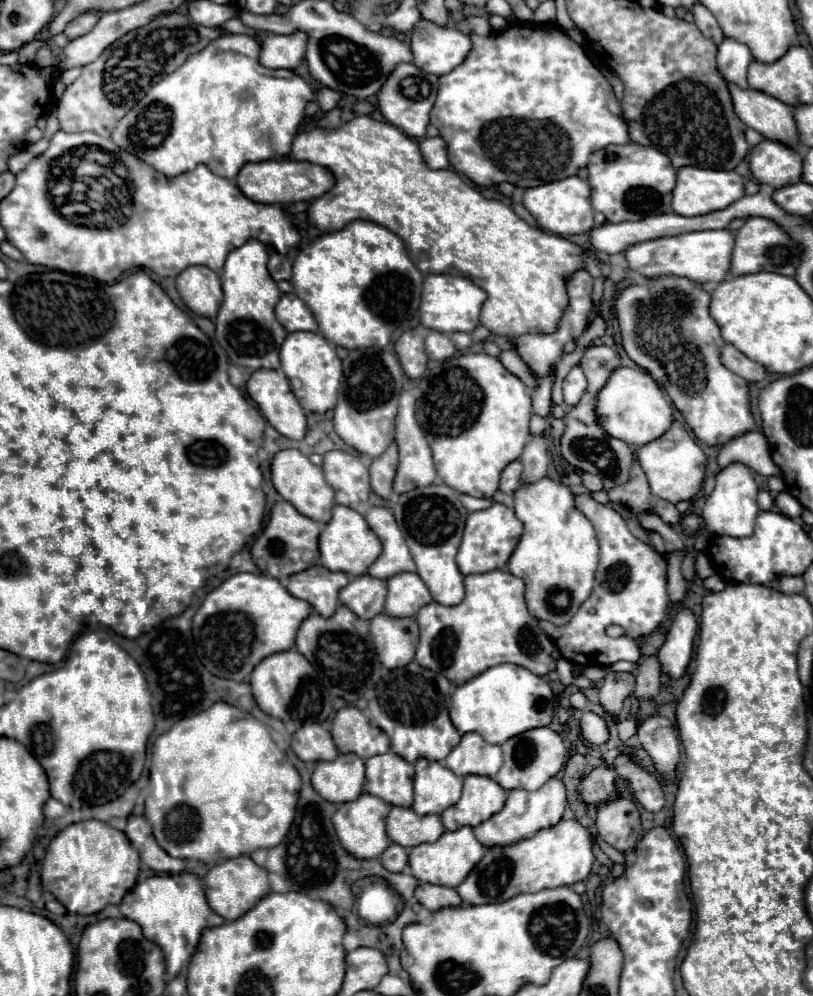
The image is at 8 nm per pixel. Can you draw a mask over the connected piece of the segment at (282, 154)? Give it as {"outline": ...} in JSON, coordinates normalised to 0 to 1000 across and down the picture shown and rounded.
{"outline":[[[278,34],[278,36],[271,36],[271,40],[263,40],[261,44],[256,44],[256,48],[251,48],[251,52],[244,52],[241,56],[234,56],[216,72],[207,74],[202,80],[197,80],[194,84],[189,84],[182,94],[143,124],[140,133],[138,133],[138,143],[153,151],[153,153],[160,153],[165,155],[167,159],[172,159],[177,165],[182,165],[185,169],[189,169],[192,173],[202,175],[204,179],[214,179],[214,177],[221,177],[231,171],[239,171],[244,165],[251,165],[256,167],[266,177],[273,177],[273,179],[290,179],[293,173],[298,171],[300,165],[308,165],[308,163],[325,163],[325,161],[332,161],[332,159],[354,159],[357,155],[357,147],[359,147],[359,141],[369,129],[369,122],[374,120],[374,108],[376,104],[386,98],[386,92],[384,88],[367,76],[362,74],[359,70],[332,70],[332,68],[325,68],[320,62],[317,62],[317,52],[320,52],[320,42],[317,38],[310,38],[310,36],[300,36],[300,34]]]}

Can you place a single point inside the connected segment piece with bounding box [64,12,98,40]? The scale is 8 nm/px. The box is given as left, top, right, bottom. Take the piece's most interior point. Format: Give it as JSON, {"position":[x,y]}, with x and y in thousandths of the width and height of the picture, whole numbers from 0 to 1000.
{"position":[103,23]}

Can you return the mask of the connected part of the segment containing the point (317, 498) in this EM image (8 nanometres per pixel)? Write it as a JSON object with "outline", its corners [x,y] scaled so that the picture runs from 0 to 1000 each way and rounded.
{"outline":[[[344,452],[337,462],[335,462],[335,486],[342,492],[342,496],[357,504],[369,516],[394,524],[403,526],[408,520],[408,510],[411,510],[411,494],[399,482],[399,474],[394,468],[386,468],[374,456],[367,452]]]}

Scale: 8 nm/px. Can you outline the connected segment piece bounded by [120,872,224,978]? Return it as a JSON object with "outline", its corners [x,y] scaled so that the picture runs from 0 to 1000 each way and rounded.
{"outline":[[[236,876],[180,882],[153,900],[148,916],[150,920],[170,926],[177,940],[199,952],[204,962],[204,976],[209,982],[216,982],[226,974],[229,966],[239,960],[251,932],[276,928],[276,922],[266,920],[266,916],[261,916],[256,910],[248,884]]]}

